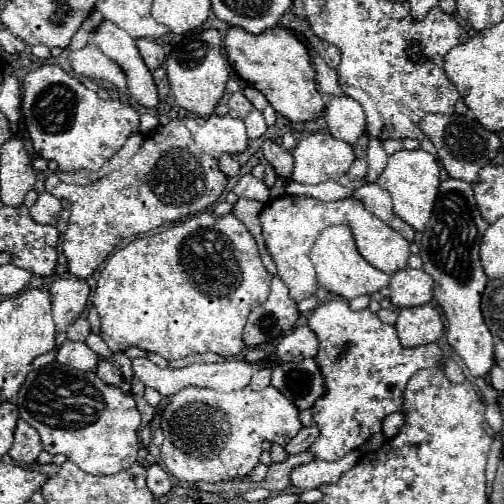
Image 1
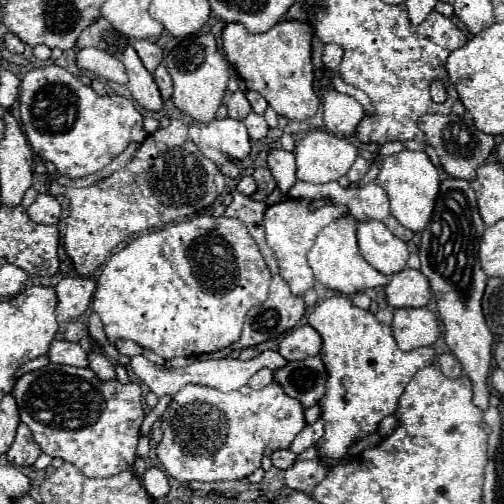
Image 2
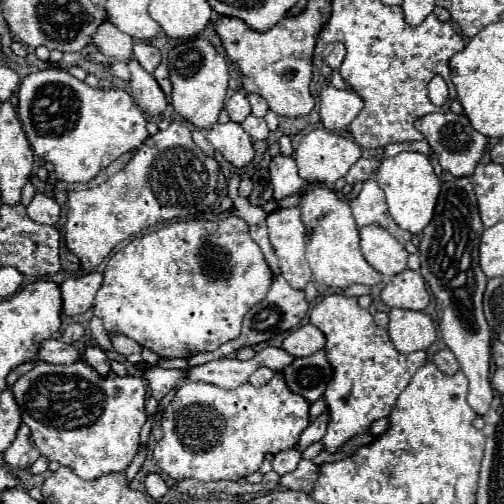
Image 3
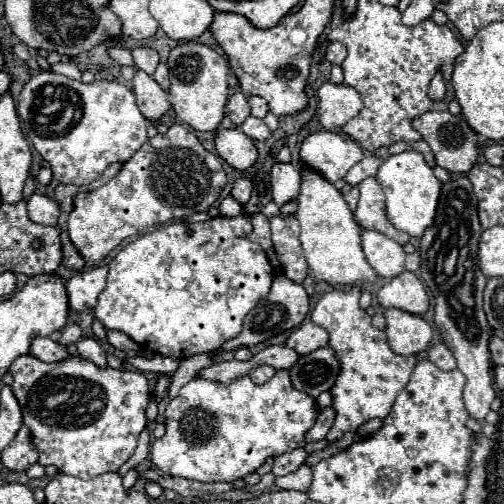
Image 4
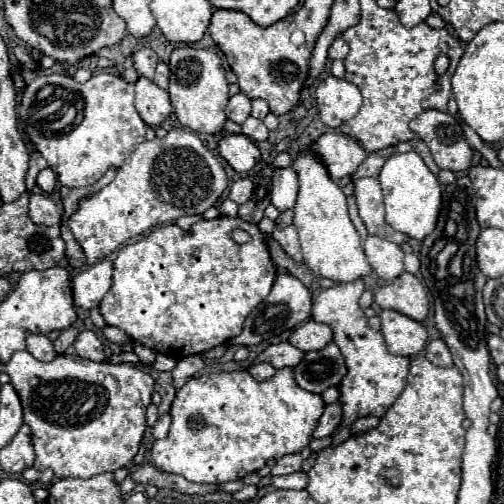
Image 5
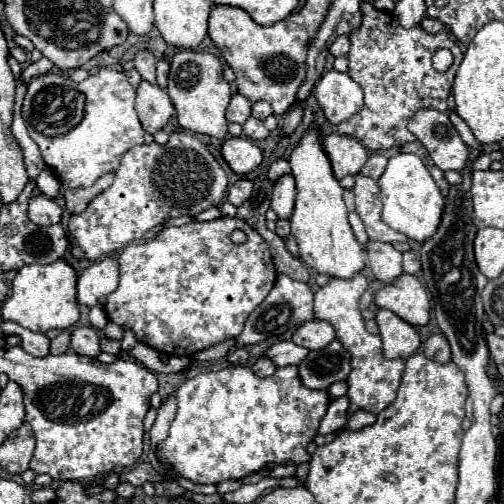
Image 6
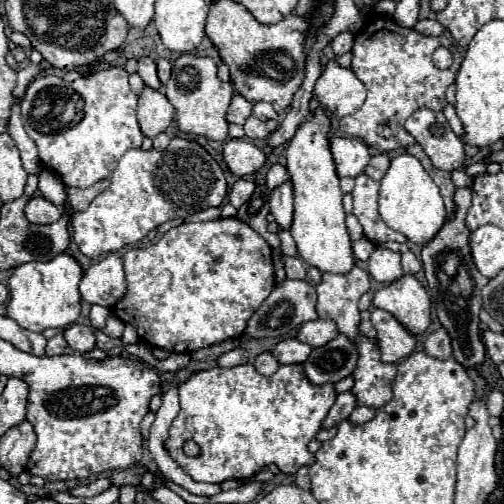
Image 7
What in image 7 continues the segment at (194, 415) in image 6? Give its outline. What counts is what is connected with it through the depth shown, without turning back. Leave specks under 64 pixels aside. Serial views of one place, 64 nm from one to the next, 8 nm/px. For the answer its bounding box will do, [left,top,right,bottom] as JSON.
[164,364,336,484]

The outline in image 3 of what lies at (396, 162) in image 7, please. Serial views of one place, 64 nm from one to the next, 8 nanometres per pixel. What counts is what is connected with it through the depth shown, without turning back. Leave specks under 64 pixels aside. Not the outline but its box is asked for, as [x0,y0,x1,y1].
[374,152,440,234]

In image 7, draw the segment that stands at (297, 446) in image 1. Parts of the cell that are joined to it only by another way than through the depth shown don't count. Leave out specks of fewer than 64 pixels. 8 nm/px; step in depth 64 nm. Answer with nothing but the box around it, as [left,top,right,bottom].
[322,392,356,428]

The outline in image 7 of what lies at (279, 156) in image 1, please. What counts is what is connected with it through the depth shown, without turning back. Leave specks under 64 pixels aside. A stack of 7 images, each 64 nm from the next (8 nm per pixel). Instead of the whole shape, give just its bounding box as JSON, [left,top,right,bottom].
[270,182,292,228]

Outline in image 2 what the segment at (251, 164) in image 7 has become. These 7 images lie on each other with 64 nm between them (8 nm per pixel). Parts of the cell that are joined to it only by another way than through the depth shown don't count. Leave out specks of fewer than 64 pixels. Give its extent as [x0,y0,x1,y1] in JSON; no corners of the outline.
[200,118,250,160]

